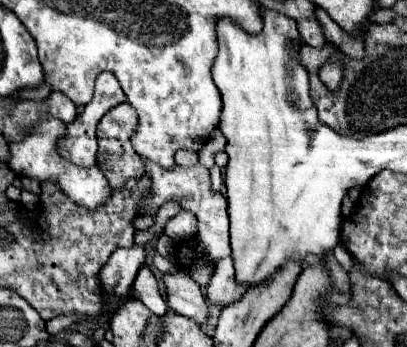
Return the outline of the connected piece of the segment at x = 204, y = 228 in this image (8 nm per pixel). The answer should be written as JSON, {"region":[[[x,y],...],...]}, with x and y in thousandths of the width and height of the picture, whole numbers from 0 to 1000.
{"region":[[[351,467],[356,504],[373,522],[371,548],[356,565],[346,588],[346,620],[383,620],[400,582],[410,576],[440,576],[455,605],[469,605],[484,634],[484,686],[489,709],[469,732],[479,749],[504,749],[504,755],[538,755],[543,744],[558,744],[568,732],[563,709],[563,628],[558,628],[558,576],[543,553],[518,553],[518,519],[514,519],[514,490],[494,473],[479,473],[469,484],[455,478],[430,478],[425,490],[400,490],[396,478],[376,467]]]}

